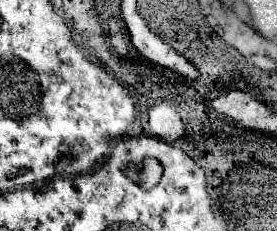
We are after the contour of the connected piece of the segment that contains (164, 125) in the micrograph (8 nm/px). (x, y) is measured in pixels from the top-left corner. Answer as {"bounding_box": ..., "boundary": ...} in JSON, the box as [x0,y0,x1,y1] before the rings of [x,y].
{"bounding_box":[149,101,183,143],"boundary":[[[161,101],[149,109],[149,127],[155,137],[171,143],[183,135],[183,121],[171,101]]]}

